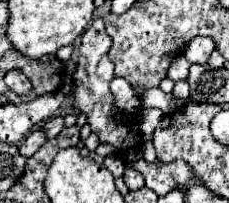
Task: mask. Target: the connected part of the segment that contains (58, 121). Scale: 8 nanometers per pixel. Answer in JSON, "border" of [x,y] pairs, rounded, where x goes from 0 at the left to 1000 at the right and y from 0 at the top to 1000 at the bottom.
{"border":[[[258,567],[258,576],[231,576],[223,596],[205,596],[197,616],[188,616],[188,635],[197,635],[197,675],[205,685],[231,685],[266,635],[275,635],[275,576]]]}

